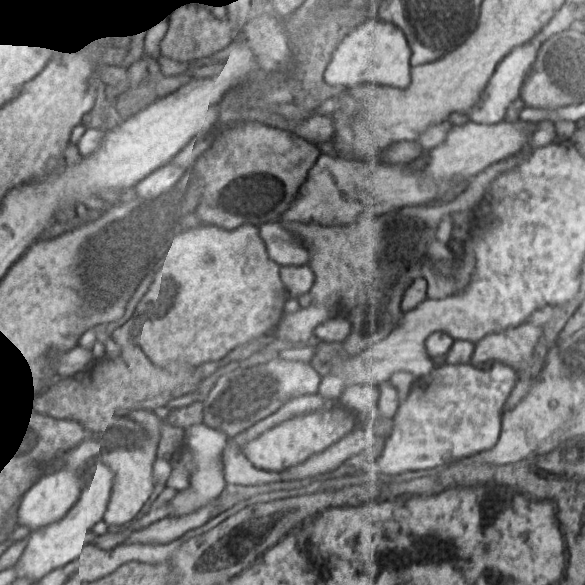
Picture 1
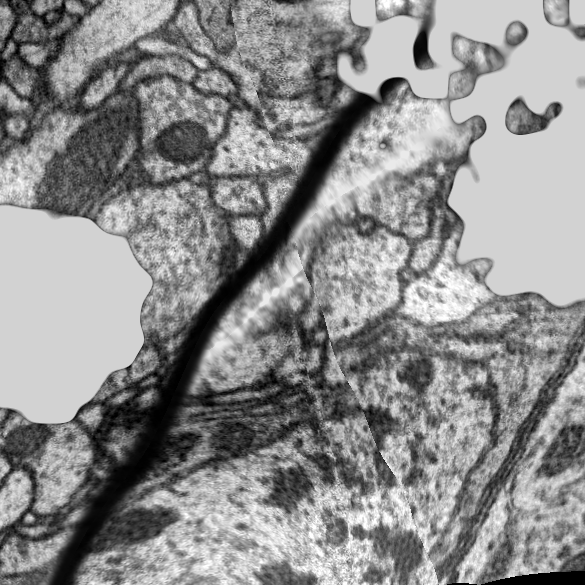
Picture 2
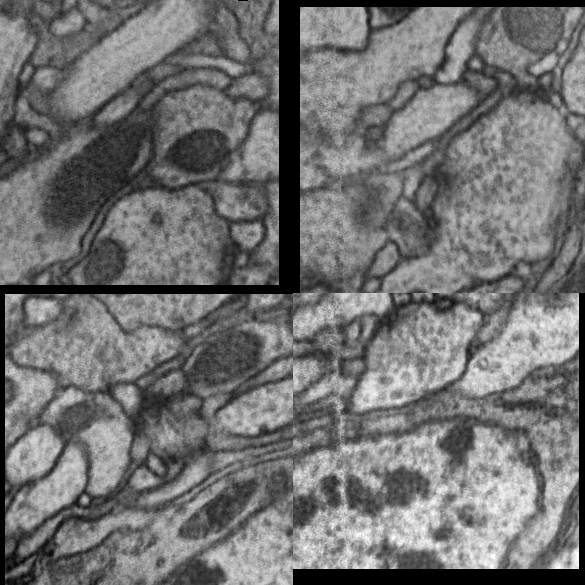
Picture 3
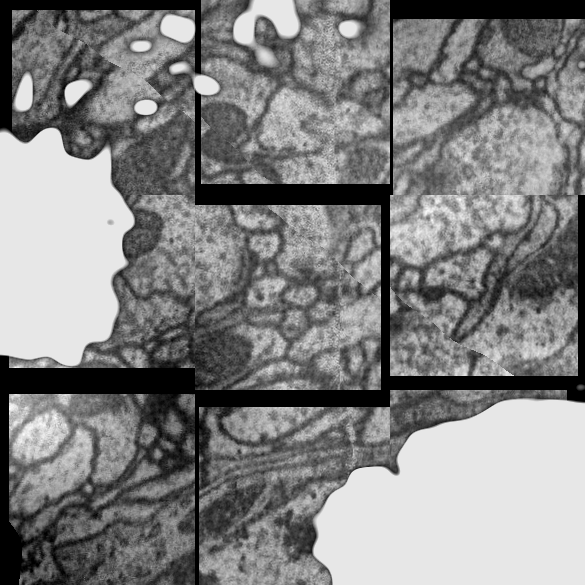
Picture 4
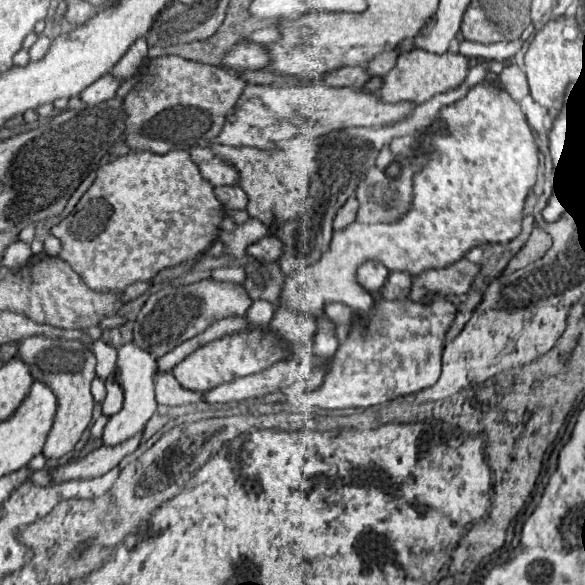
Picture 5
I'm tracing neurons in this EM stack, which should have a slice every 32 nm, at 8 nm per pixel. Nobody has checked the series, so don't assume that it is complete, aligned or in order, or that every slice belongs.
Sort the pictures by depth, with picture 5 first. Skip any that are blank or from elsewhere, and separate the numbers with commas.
5, 1, 4, 3, 2

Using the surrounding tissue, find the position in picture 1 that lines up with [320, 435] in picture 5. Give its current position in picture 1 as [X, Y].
[384, 506]

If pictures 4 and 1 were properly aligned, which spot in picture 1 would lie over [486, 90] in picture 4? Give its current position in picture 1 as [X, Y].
[528, 131]

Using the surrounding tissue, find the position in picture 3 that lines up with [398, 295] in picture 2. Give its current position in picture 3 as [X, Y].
[461, 368]

